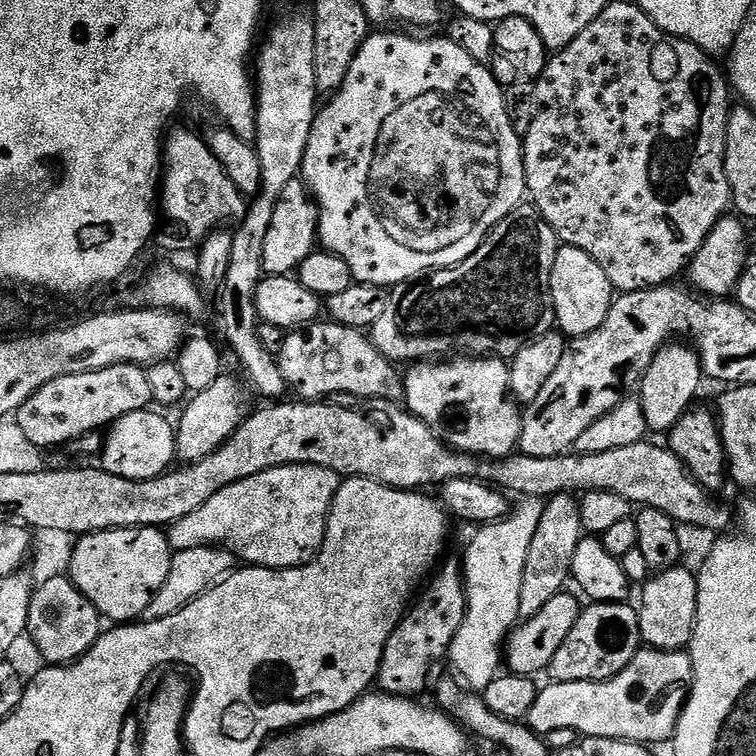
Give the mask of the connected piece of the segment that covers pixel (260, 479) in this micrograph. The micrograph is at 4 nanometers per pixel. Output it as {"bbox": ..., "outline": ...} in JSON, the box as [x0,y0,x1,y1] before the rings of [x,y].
{"bbox":[167,464,340,568],"outline":[[[291,464],[234,482],[194,514],[178,518],[167,529],[173,552],[215,546],[231,552],[237,561],[258,568],[300,568],[316,559],[334,494],[340,488],[339,472],[313,464]]]}

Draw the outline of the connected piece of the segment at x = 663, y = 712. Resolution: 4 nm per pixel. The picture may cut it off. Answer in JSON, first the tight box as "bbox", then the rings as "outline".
{"bbox":[526,646,692,746],"outline":[[[644,646],[634,654],[626,670],[609,680],[545,685],[538,696],[538,707],[526,717],[533,732],[545,734],[555,728],[575,728],[581,737],[618,738],[657,746],[675,737],[676,723],[692,692],[692,657],[684,650],[667,652]]]}

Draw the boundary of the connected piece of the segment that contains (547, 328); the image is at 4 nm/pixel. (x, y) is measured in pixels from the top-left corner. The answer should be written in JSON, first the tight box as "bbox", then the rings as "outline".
{"bbox":[370,202,558,366],"outline":[[[521,202],[494,226],[478,250],[452,268],[437,268],[423,278],[395,285],[388,297],[386,311],[370,329],[377,351],[397,366],[408,366],[421,358],[499,358],[511,361],[522,346],[553,331],[556,315],[550,294],[550,270],[558,241],[554,230],[531,202]]]}

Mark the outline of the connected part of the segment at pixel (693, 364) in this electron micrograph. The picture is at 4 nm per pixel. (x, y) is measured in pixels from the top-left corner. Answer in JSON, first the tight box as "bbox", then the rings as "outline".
{"bbox":[638,342,702,433],"outline":[[[669,342],[660,348],[638,389],[638,401],[644,411],[647,427],[653,433],[671,433],[672,427],[693,407],[692,399],[700,392],[700,380],[702,369],[695,348],[684,342]]]}

